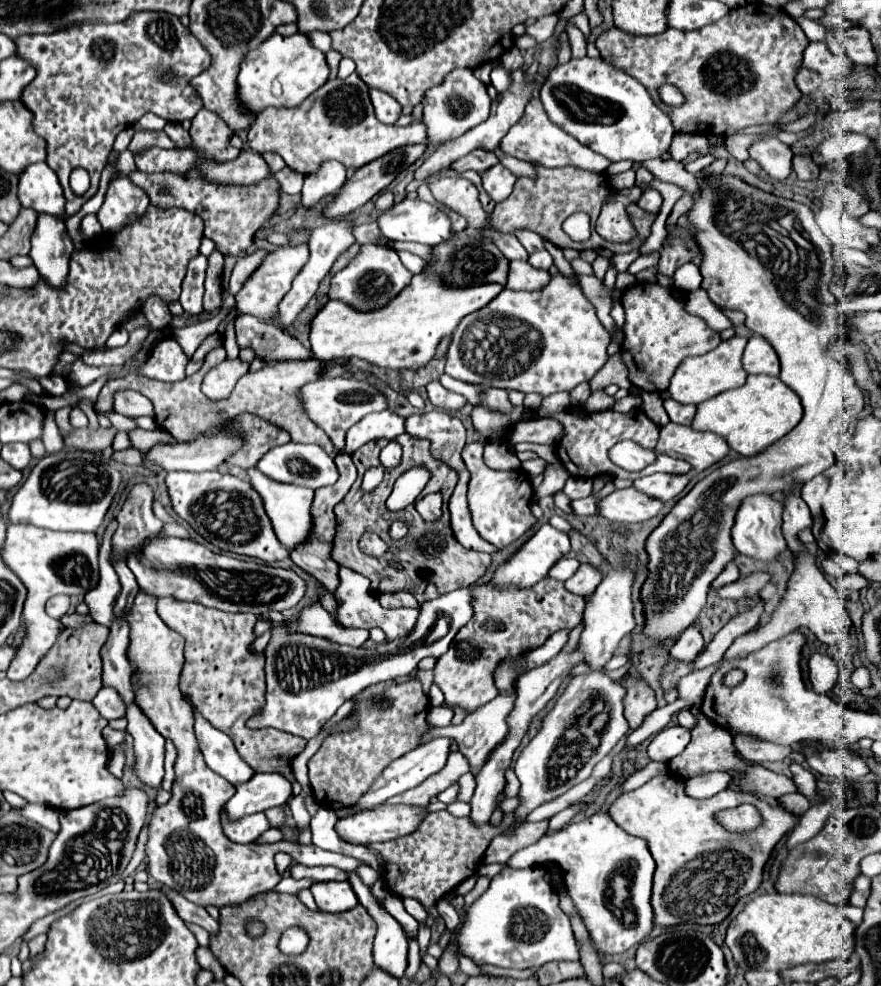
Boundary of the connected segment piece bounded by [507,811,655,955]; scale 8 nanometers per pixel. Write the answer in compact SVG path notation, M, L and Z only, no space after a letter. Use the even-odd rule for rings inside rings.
M607 811L593 813L579 821L571 821L561 831L545 835L535 845L517 851L509 859L507 865L521 869L521 867L531 867L541 861L551 861L551 863L559 865L567 893L569 893L571 901L575 903L575 909L581 915L591 939L595 941L599 951L609 953L609 955L623 953L629 947L639 945L653 929L653 909L651 909L649 901L651 901L655 861L647 849L645 839L639 839L639 837L629 835L627 831L619 829L619 825L613 823L613 819ZM627 863L637 865L633 884L629 888L630 901L633 911L635 911L633 927L625 927L623 921L617 919L613 915L613 911L607 907L607 899L605 899L605 887L609 883L609 875L621 867L625 867Z

